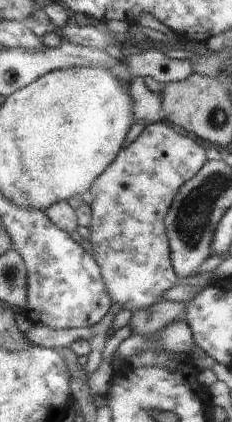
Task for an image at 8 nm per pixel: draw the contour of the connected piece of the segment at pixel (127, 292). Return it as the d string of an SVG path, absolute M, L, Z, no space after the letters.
M163 121L145 127L141 134L91 186L89 241L114 303L124 309L147 309L175 286L179 279L171 265L166 213L179 187L206 165L205 149L177 133Z

